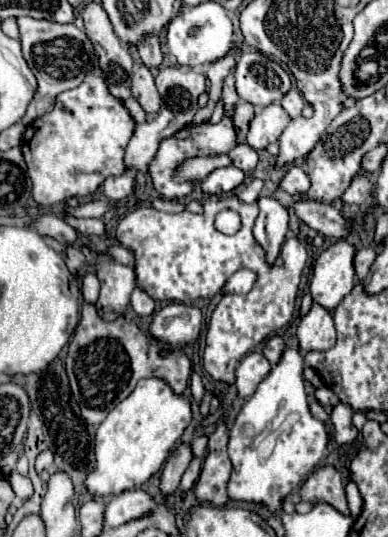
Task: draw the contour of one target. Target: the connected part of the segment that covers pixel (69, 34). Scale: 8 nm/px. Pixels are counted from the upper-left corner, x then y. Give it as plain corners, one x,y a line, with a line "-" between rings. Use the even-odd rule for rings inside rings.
28,16
18,18
16,22
20,28
24,58
38,80
38,90
22,118
22,122
28,126
28,124
32,124
32,120
36,120
36,116
42,116
44,112
48,112
48,108
52,108
52,104
60,92
72,90
82,84
84,76
90,72
92,64
96,62
96,56
94,56
92,42
88,40
88,36
82,30
78,30
74,24
34,20

